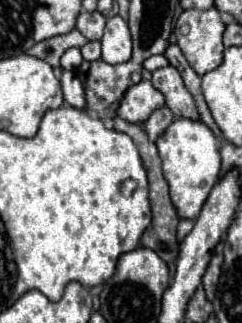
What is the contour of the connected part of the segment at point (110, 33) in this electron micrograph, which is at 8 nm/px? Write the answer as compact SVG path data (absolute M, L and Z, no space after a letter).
M112 16L106 22L104 38L102 38L102 60L108 64L128 62L132 58L132 40L128 32L128 24L122 16Z

